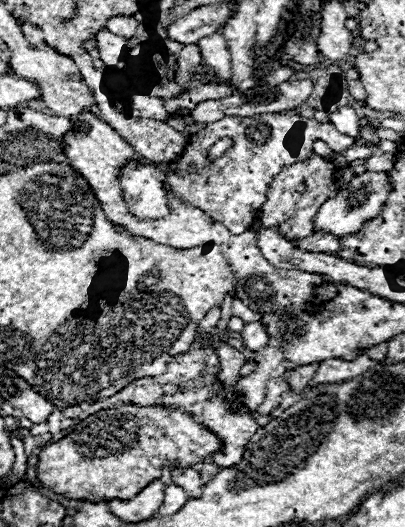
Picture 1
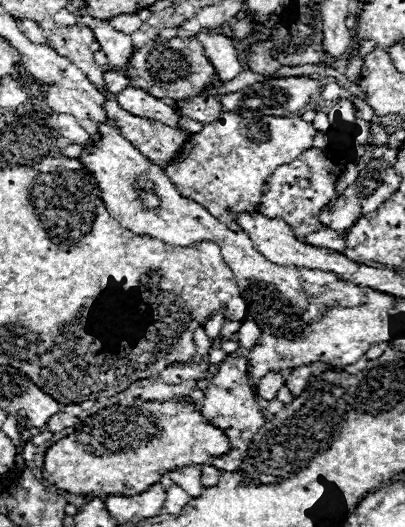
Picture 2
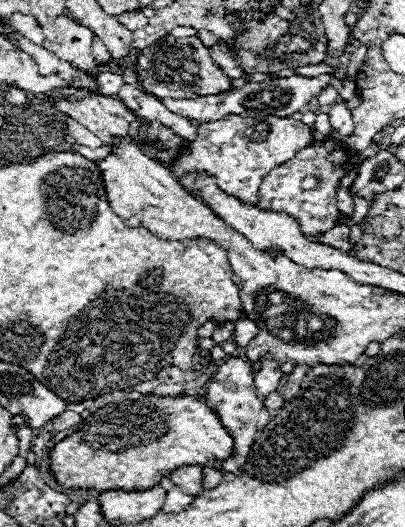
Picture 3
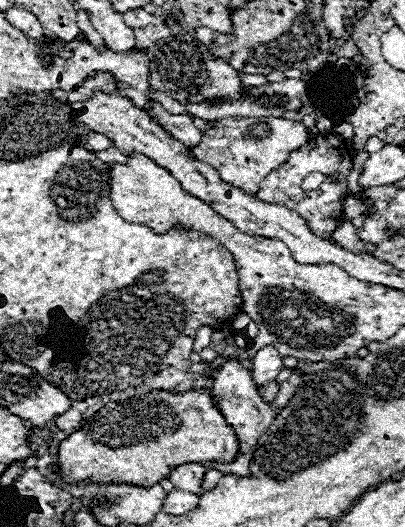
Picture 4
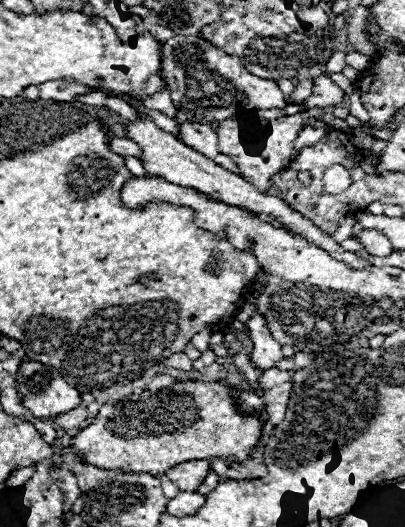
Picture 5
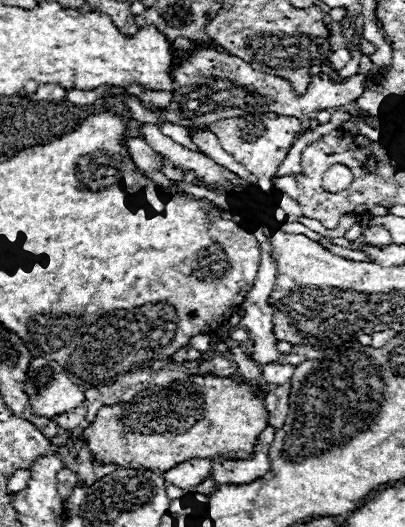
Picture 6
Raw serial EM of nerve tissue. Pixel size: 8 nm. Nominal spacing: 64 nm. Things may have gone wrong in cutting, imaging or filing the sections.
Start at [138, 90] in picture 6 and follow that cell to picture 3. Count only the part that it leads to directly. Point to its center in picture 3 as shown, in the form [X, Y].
[275, 98]

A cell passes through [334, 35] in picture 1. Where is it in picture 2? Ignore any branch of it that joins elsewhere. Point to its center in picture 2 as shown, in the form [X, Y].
[338, 39]

